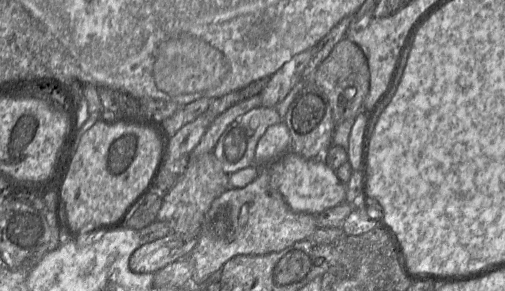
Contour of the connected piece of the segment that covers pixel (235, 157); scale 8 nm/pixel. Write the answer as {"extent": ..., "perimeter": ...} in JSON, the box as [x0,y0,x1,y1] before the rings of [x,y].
{"extent":[213,107,283,174],"perimeter":[[[256,107],[236,118],[217,141],[213,153],[231,174],[255,164],[259,139],[266,129],[283,121],[274,107]]]}

